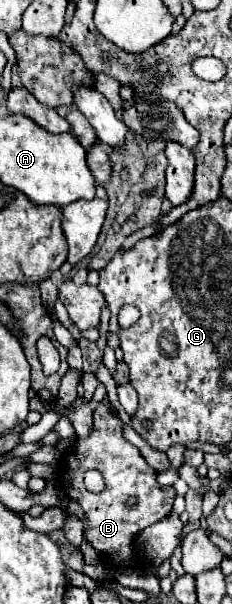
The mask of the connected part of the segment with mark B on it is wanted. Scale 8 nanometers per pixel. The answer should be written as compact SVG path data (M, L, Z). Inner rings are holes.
M106 399L98 405L94 413L94 431L90 437L80 439L76 451L70 451L62 461L62 471L58 473L62 489L66 489L66 495L76 499L86 517L86 537L91 546L105 557L108 565L127 568L134 564L140 565L138 556L133 548L134 537L146 529L152 523L162 521L172 511L174 503L174 489L166 487L162 489L156 481L156 471L144 461L140 451L130 445L122 435L122 421L114 419L106 411ZM88 469L98 469L104 475L106 489L102 493L90 493L84 487L84 473ZM128 497L136 497L136 507L128 509L126 501Z

